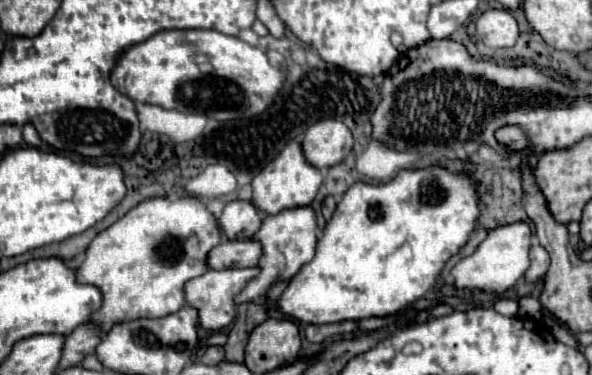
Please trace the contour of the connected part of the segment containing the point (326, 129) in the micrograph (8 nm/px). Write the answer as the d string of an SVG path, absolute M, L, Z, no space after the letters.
M321 120L305 130L301 148L305 160L311 166L323 170L347 158L353 148L353 136L343 122Z

